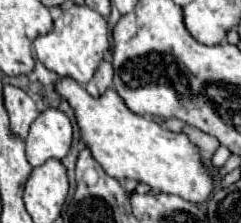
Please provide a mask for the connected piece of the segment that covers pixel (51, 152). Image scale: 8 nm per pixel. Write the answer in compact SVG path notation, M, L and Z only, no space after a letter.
M57 108L43 110L29 128L25 140L27 160L31 166L41 166L49 158L61 160L71 146L73 126L71 120Z

